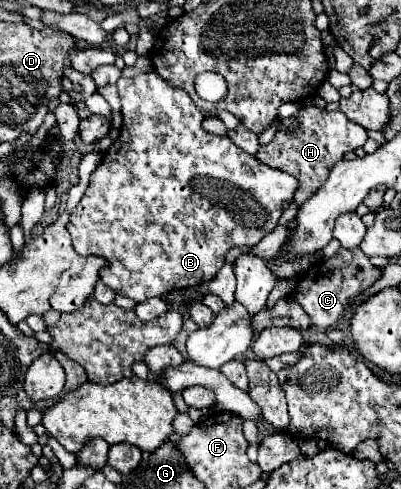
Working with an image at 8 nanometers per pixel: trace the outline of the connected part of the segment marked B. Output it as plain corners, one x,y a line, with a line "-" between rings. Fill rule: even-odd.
154,70
140,74
136,78
120,78
118,80
118,92
122,98
122,128
120,128
120,136
112,142
112,146
106,150
102,162
98,164
98,168
92,172
90,176
90,186
86,188
84,198
80,200
80,204
76,206
76,210
70,216
70,222
66,226
70,238
72,238
72,246
80,256
100,256
104,258
108,264
100,270
100,280
112,288
118,296
126,296
132,298
136,302
144,302
152,296
164,296
176,290
184,290
184,288
196,288
204,282
210,282
220,268
224,266
224,258
228,254
228,250
232,248
248,248
258,244
266,234
270,234
278,222
282,212
288,208
288,204
294,198
294,192
298,190
298,180
282,170
270,168
262,162
258,162
254,156
242,152
228,136
216,136
210,134
202,128
204,122
204,114
194,106
194,102
190,100
190,96
186,92
182,92
182,88
174,88
170,86
166,80
162,80
162,76
158,76

